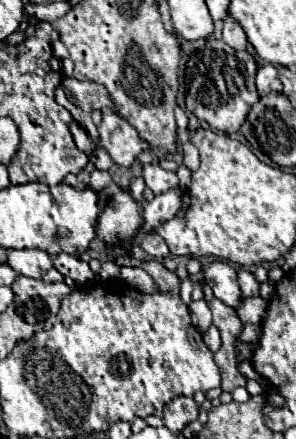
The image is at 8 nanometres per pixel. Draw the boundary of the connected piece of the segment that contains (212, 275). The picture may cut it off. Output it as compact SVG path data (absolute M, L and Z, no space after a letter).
M215 260L203 270L203 280L211 286L213 294L231 308L237 308L241 302L241 290L237 284L237 272L227 262Z

